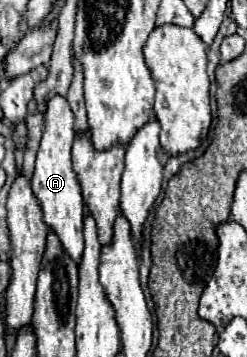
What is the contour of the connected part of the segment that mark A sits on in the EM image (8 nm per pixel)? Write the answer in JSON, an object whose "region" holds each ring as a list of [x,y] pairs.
{"region":[[[52,96],[46,104],[44,112],[44,130],[36,156],[36,170],[32,174],[32,190],[42,202],[44,222],[52,228],[62,242],[62,248],[74,262],[80,262],[84,250],[82,238],[82,220],[84,220],[84,200],[80,192],[80,182],[76,180],[76,172],[72,170],[72,140],[74,140],[74,114],[66,100],[66,96]]]}

